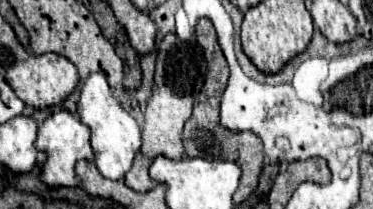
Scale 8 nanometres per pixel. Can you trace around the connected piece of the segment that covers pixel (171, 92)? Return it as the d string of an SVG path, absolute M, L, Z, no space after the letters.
M169 33L157 53L157 71L155 71L155 85L153 95L145 109L145 125L143 125L143 145L141 151L125 175L125 185L133 187L133 191L151 191L153 181L147 173L149 165L157 155L165 155L167 159L181 159L183 157L183 145L181 145L181 133L185 121L191 117L193 101L195 101L195 87L203 85L203 59L199 49L191 41L179 41L177 35Z

